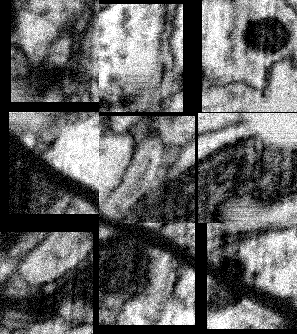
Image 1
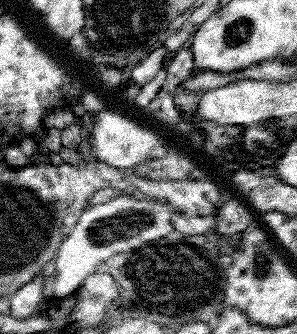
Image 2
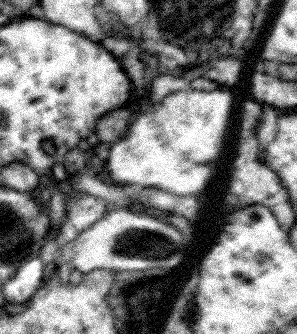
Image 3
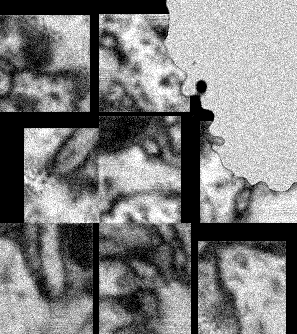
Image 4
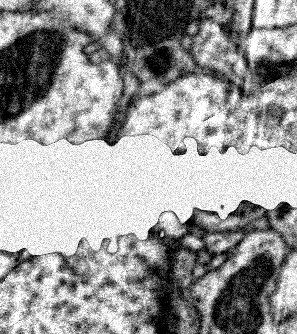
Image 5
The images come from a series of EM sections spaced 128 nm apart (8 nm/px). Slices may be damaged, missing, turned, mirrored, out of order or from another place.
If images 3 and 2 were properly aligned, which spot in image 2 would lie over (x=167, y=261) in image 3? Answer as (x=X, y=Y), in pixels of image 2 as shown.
(x=169, y=230)

